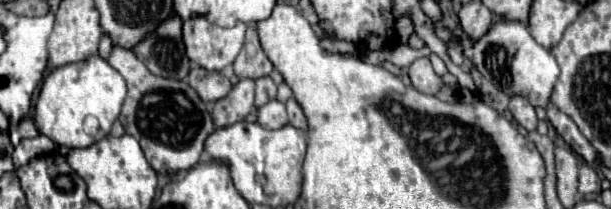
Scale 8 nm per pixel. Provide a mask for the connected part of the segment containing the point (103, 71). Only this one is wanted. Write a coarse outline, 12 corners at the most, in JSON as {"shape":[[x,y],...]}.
{"shape":[[99,54],[43,80],[35,126],[59,146],[109,134],[127,86]]}

